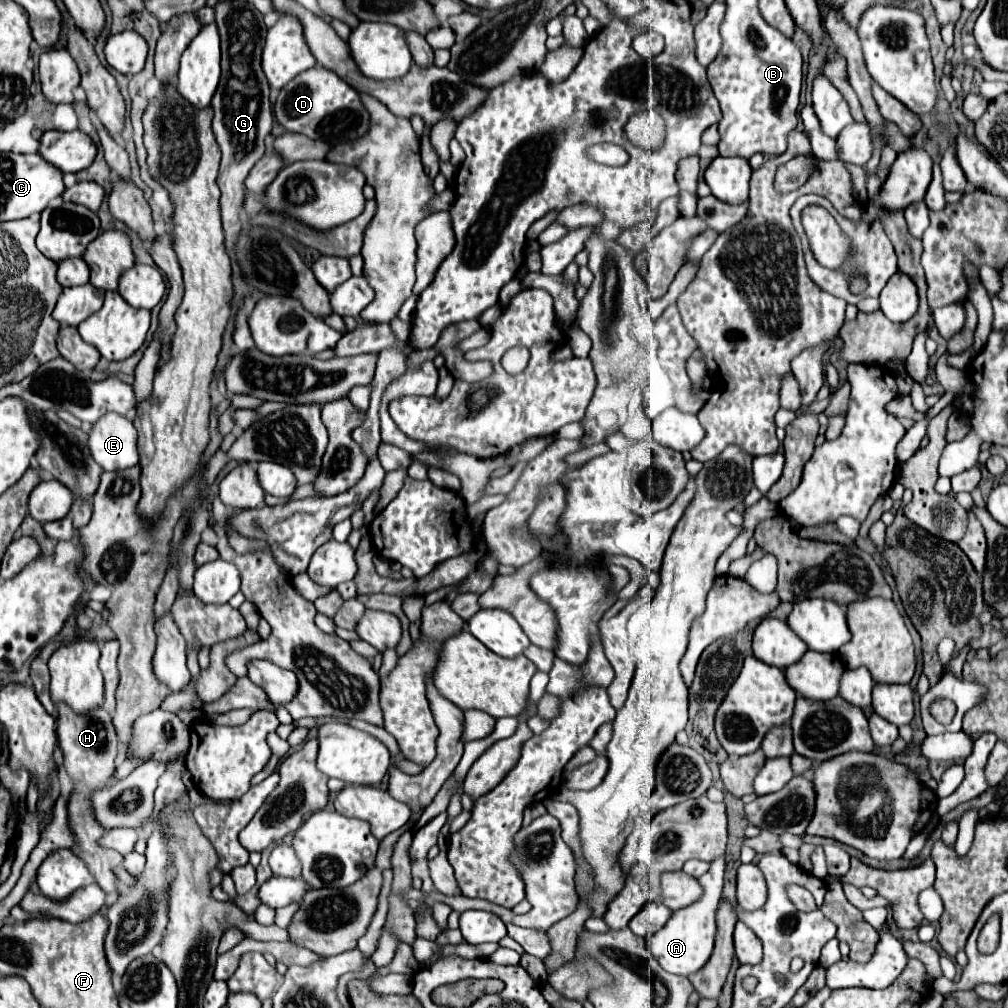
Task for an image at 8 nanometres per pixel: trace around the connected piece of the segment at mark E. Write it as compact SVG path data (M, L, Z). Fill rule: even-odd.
M103 415L89 431L89 451L105 471L137 465L137 431L133 423L123 415Z

